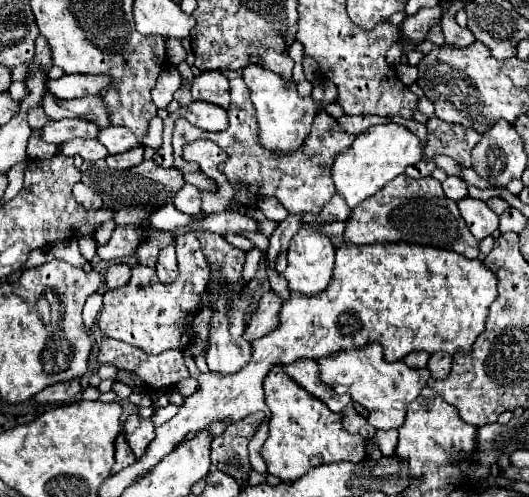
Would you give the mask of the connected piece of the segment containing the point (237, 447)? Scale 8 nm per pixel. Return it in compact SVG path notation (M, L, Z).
M263 412L252 414L242 422L234 422L234 426L228 426L220 436L216 436L212 442L212 468L222 470L236 480L244 480L252 470L248 460L248 442L262 418Z

